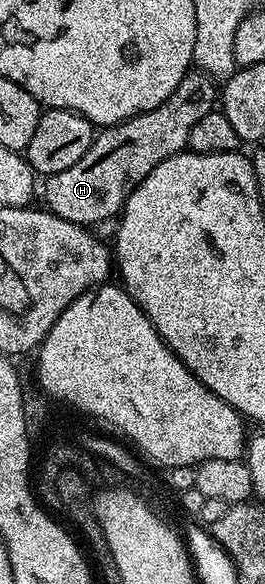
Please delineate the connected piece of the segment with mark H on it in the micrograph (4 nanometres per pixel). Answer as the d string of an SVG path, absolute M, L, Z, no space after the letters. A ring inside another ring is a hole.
M198 69L188 71L181 85L177 85L177 89L173 89L173 93L169 93L169 97L165 97L165 101L157 105L157 109L149 109L145 113L134 115L132 119L125 120L124 123L117 123L114 127L100 130L89 145L85 157L81 157L77 165L69 165L69 169L61 169L61 173L46 176L44 183L47 184L44 187L42 184L41 187L41 195L43 191L43 199L47 202L44 203L46 210L52 211L65 221L84 225L94 225L106 218L118 216L123 210L123 204L133 193L133 189L141 185L141 181L145 181L145 177L149 177L149 173L153 173L153 169L157 169L161 161L179 154L187 147L193 125L197 125L197 121L201 121L201 117L205 117L205 113L209 113L216 103L216 80L204 75Z

